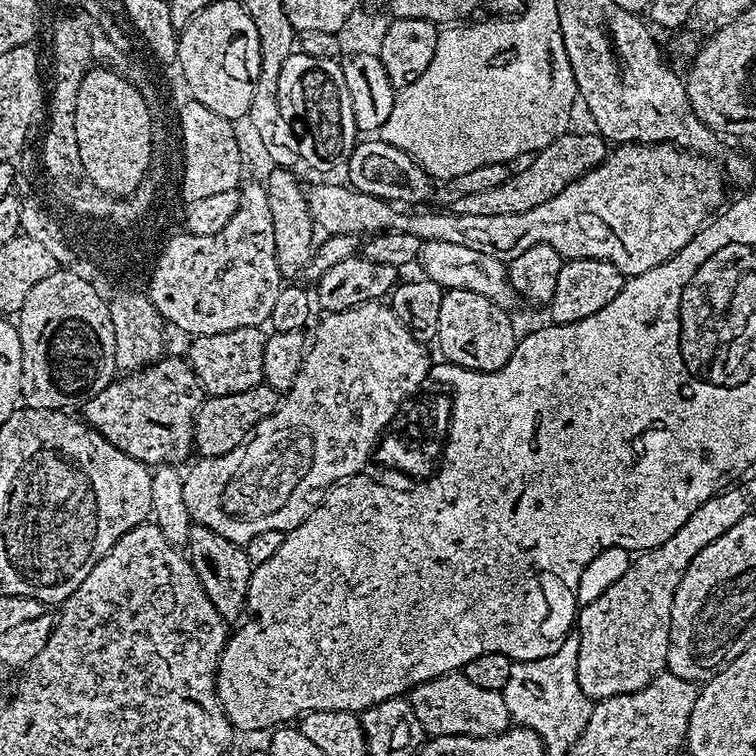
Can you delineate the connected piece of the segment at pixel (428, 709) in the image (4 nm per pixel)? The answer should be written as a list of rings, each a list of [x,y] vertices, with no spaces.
[[[460,670],[447,672],[444,676],[417,683],[411,689],[410,700],[421,713],[424,712],[441,728],[441,733],[452,738],[491,738],[503,736],[514,724],[512,709],[504,700],[503,691],[482,686],[478,679]]]

